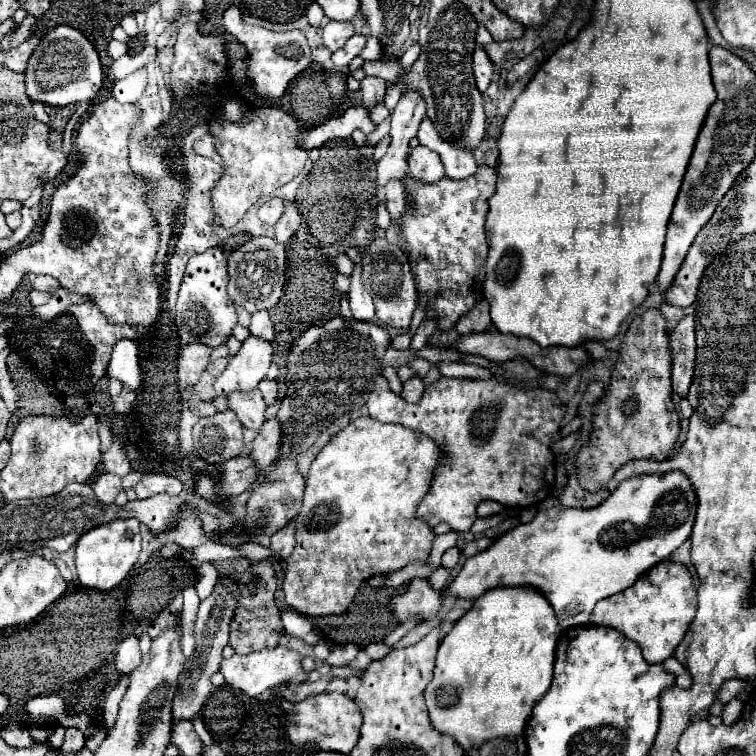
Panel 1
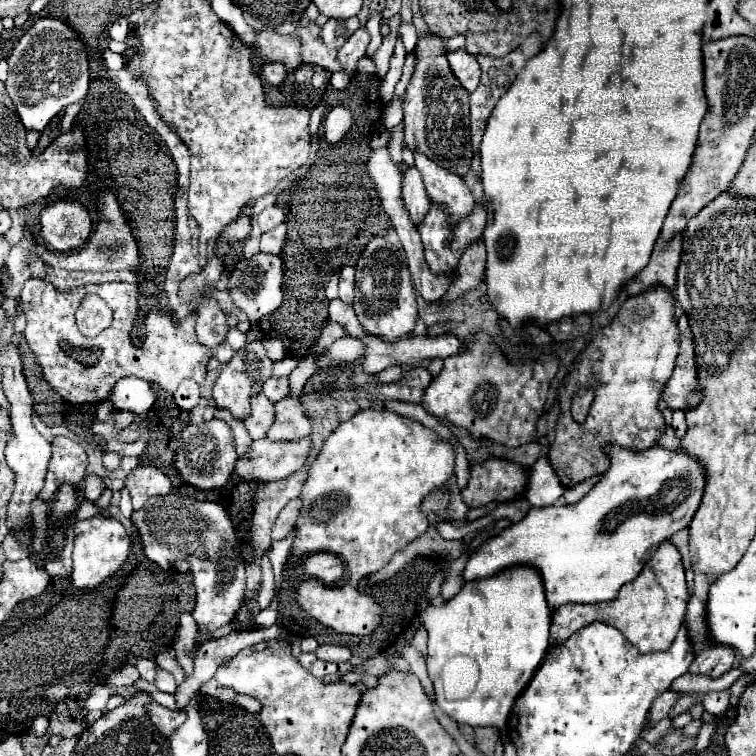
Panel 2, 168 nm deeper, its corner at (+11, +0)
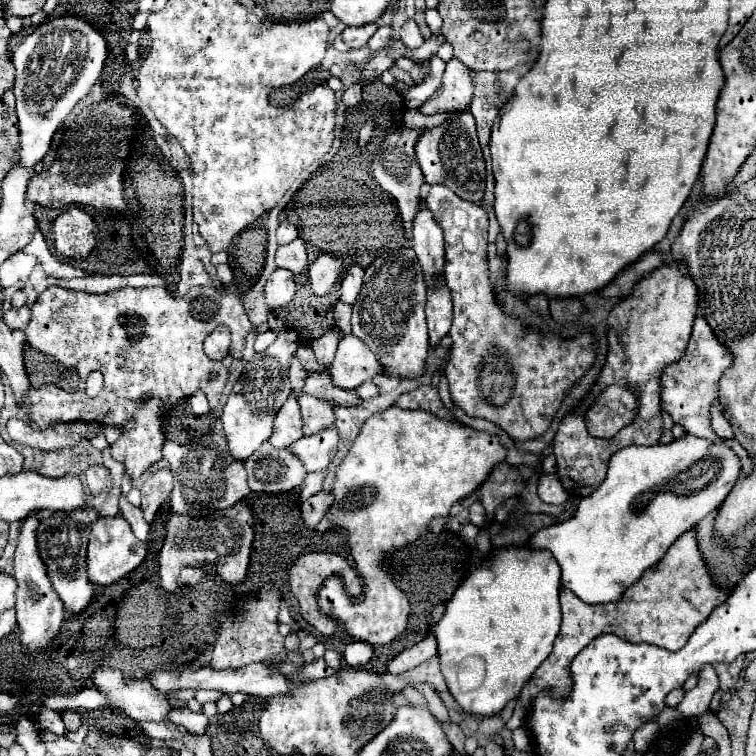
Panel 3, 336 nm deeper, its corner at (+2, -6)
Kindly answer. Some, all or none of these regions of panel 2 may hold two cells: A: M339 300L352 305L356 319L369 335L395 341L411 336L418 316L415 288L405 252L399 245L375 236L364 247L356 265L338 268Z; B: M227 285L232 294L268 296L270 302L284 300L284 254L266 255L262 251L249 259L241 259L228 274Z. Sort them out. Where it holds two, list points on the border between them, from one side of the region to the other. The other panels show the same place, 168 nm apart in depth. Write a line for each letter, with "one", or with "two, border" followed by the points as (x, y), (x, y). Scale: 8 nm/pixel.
A: two, border (354, 266), (354, 293), (351, 304)
B: one

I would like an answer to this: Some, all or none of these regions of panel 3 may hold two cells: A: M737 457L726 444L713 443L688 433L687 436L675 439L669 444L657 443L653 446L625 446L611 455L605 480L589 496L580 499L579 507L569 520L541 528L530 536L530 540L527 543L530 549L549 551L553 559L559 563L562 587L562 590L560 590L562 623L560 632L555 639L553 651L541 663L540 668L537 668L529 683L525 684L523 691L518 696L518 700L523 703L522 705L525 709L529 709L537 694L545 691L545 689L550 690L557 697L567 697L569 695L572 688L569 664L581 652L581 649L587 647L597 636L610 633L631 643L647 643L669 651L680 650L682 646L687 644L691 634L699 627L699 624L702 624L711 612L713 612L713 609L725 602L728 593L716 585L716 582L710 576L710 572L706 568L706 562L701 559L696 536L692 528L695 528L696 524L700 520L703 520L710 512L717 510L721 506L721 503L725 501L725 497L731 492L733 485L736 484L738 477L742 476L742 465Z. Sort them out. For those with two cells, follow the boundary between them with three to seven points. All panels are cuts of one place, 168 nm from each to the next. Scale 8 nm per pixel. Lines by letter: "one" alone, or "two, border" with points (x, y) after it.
A: two, border (691, 530), (685, 531), (656, 563), (614, 601), (587, 603), (566, 587), (562, 588)

